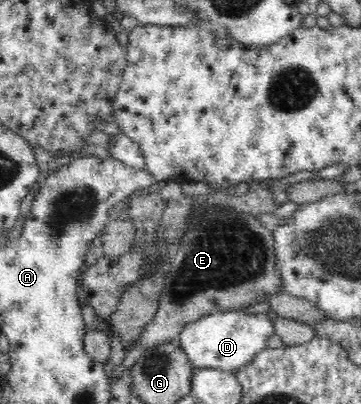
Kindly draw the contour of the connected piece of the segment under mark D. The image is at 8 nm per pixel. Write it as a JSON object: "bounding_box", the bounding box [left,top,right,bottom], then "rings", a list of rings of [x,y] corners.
{"bounding_box":[177,310,273,373],"rings":[[[217,310],[209,316],[185,324],[177,342],[193,367],[219,369],[235,373],[237,368],[251,363],[259,350],[267,348],[267,338],[273,334],[271,319],[265,313],[249,315],[234,310]]]}

